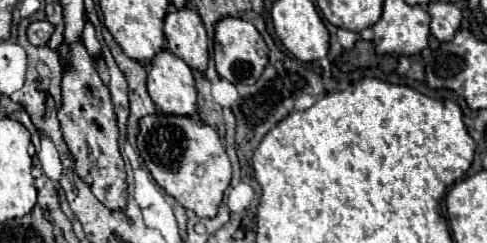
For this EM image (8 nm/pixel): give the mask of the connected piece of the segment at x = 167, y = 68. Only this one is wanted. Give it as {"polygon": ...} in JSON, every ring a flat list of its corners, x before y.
{"polygon":[[171,52,155,56,147,74,147,90,157,108,171,116,197,114,197,90,191,68]]}

